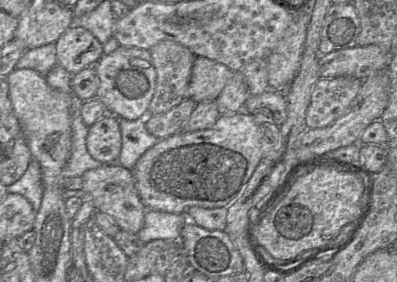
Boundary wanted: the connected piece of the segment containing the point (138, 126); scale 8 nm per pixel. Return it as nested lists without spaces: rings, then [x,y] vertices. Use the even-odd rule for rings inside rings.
[[[117,117],[121,131],[121,151],[117,159],[117,164],[132,170],[138,159],[152,146],[158,139],[150,134],[145,126],[145,118],[127,120]]]

